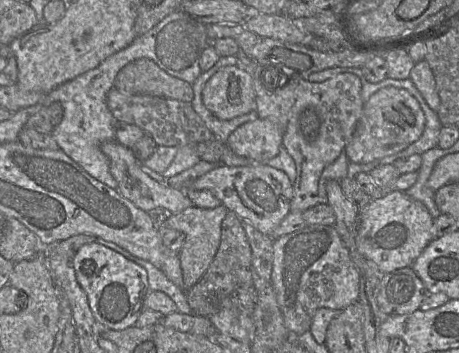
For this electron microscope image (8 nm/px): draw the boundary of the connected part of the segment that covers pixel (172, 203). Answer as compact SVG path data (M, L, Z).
M117 140L103 142L100 149L109 159L110 172L118 183L117 190L140 209L149 212L155 208L162 208L166 213L176 214L194 206L193 202L186 196L184 189L176 189L161 184L144 173L140 167L140 162L131 149L120 144Z

